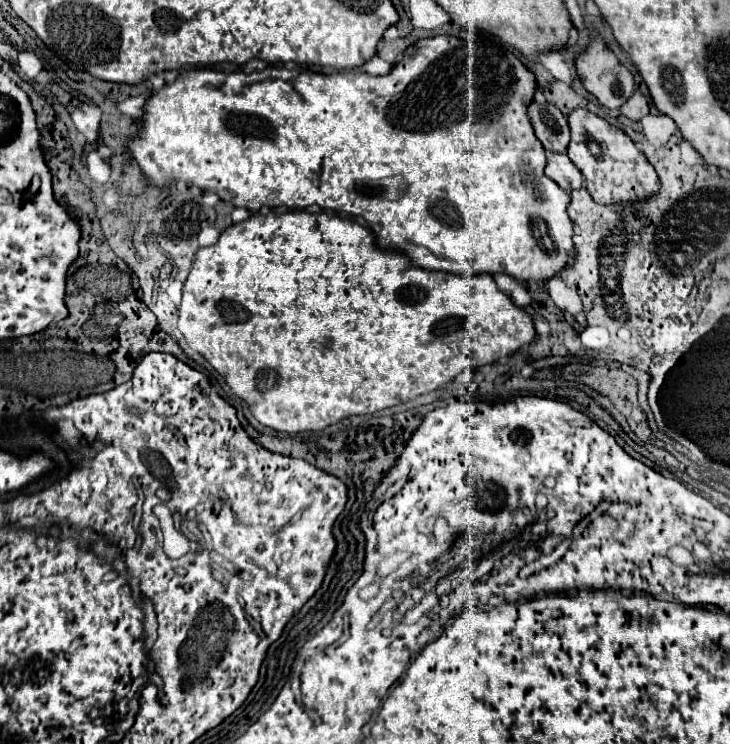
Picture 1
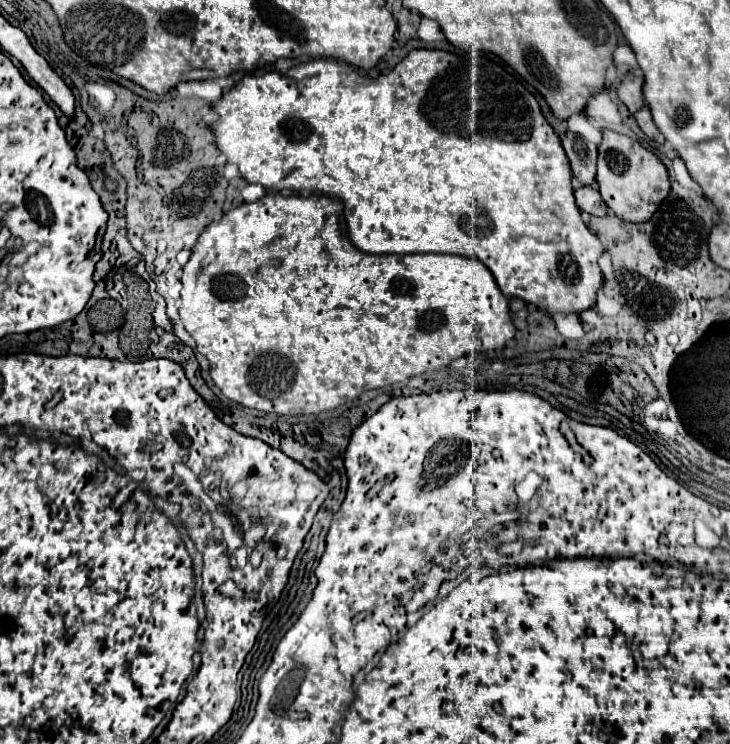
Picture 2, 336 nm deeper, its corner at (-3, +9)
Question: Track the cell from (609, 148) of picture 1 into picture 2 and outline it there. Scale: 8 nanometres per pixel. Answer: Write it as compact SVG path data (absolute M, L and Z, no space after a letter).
M604 130L604 140L598 146L598 190L606 206L624 222L648 222L670 192L666 166L636 140Z

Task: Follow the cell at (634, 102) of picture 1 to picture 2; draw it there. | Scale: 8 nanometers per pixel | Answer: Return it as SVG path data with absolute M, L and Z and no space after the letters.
M644 106L642 110L638 110L638 114L634 118L636 118L638 126L642 128L642 132L648 138L652 138L652 140L660 140L662 138L660 132L658 132L658 128L656 128L656 124L654 124L654 120L652 120L652 114L650 114L650 108L648 106Z

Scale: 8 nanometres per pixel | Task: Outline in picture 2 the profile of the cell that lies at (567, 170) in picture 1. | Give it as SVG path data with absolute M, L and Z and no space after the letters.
M582 186L574 192L576 196L576 204L580 210L592 214L592 216L606 216L608 214L608 206L602 202L602 196L598 194L598 190L594 190L592 186Z

